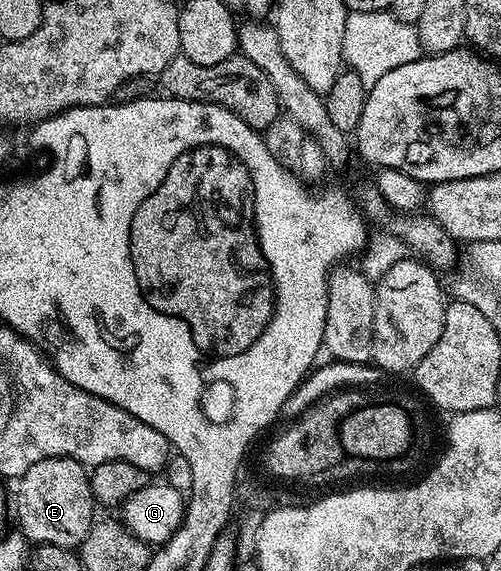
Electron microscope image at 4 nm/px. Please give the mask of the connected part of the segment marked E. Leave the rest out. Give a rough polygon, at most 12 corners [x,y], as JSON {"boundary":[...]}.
{"boundary":[[39,459],[16,478],[26,542],[76,550],[95,520],[89,469]]}

